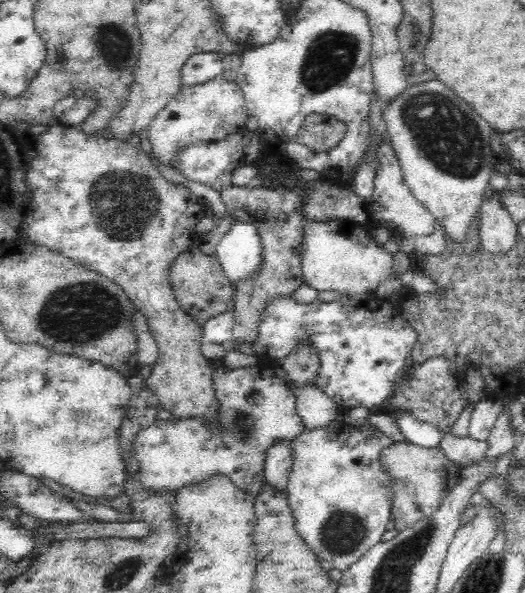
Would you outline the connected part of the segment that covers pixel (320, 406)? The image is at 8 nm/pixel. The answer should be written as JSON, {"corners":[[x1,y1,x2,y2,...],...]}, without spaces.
{"corners":[[306,385,293,391,303,430,329,427,335,423,338,406,324,391,316,385]]}

